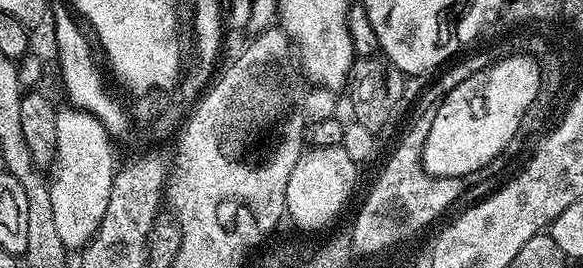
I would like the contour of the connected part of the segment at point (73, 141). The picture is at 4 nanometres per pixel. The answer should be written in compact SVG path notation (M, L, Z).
M59 108L55 123L55 151L47 187L60 241L64 242L67 250L78 251L95 235L108 207L116 170L114 141L98 118L80 109Z

